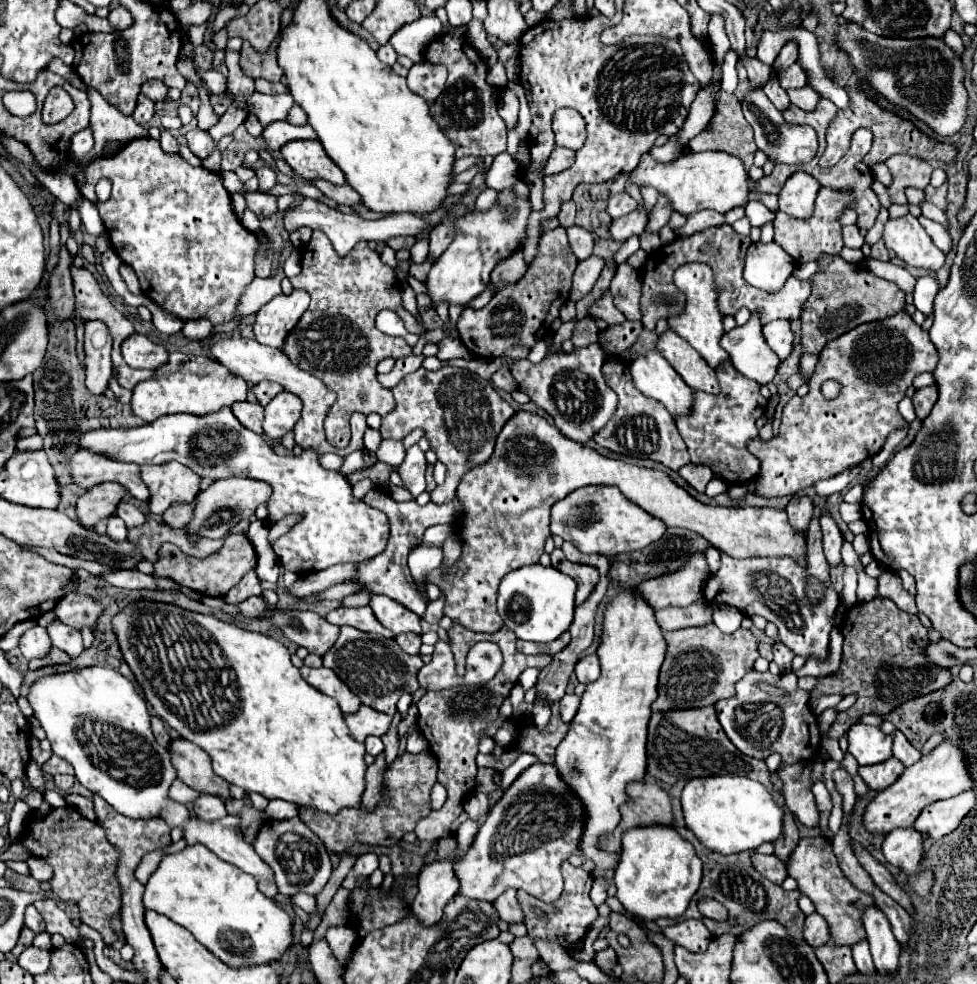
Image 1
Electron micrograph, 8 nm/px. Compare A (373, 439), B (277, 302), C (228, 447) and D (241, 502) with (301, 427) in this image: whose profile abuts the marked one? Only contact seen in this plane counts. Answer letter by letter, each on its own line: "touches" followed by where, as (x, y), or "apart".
A: touches (363, 436)
B: touches (266, 345)
C: touches (313, 449)
D: apart

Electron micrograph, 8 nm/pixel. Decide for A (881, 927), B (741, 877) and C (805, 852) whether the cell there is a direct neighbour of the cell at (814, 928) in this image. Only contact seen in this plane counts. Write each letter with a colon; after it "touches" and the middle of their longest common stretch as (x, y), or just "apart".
A: apart
B: touches (802, 928)
C: touches (826, 923)

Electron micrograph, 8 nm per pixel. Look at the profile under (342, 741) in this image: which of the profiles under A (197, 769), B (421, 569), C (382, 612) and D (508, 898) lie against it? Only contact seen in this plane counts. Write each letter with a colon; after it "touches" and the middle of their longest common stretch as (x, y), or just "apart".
A: touches (209, 758)
B: apart
C: apart
D: apart

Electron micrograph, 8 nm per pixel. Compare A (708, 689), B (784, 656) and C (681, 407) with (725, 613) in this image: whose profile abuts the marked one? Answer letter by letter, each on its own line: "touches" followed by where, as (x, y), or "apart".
A: touches (722, 631)
B: apart
C: apart

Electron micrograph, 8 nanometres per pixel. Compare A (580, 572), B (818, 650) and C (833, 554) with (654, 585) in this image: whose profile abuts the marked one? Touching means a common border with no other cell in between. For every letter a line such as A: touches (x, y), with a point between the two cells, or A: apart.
A: apart
B: touches (705, 586)
C: apart

